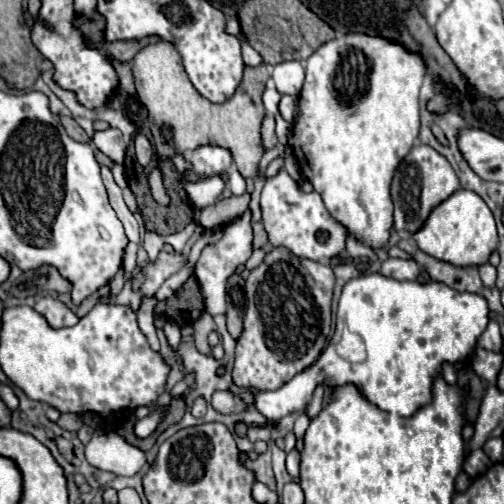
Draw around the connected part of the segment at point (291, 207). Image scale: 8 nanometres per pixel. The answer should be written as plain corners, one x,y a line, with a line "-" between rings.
280,168
276,176
266,180
260,198
260,208
262,224
268,232
268,242
272,246
286,246
298,258
308,260
334,258
346,250
346,240
350,236
348,228
330,216
318,192
304,192
284,168

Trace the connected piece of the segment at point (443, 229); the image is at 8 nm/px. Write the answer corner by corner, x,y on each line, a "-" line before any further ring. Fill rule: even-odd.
456,190
448,200
444,200
444,204
436,206
432,210
432,216
428,216
428,224
424,224
424,228
412,238
418,242
422,252
458,268
478,268
482,264
488,264
490,254
498,246
496,222
490,208
476,192
468,190

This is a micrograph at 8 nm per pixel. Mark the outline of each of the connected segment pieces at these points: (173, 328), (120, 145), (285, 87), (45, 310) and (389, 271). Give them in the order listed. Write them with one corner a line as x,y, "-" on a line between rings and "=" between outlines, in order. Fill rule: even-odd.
166,320
164,332
166,334
166,338
168,338
170,348
172,348
172,350
176,350
176,348
178,348
178,342
180,342
180,338
182,338
180,326
171,320
=
108,128
106,130
100,130
100,132
94,132
92,144
94,144
100,152
104,152
108,158
112,158
114,162
118,162
118,164
124,162
126,144
124,144
124,140
122,140
120,130
=
296,60
276,64
272,70
272,80
280,94
298,96
302,84
304,84
304,66
=
44,296
34,304
34,310
38,314
42,314
46,318
46,322
50,324
50,328
60,330
60,328
68,328
68,326
76,326
78,324
78,316
68,310
64,304
60,304
58,300
=
388,258
382,262
384,276
394,280
416,280
420,274
420,266
414,260
400,260
400,258

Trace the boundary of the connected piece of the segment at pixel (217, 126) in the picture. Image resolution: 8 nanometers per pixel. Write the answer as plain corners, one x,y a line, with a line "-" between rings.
158,42
144,46
132,60
132,74
138,98
148,108
148,122
158,160
170,160
174,154
184,154
186,150
196,150
198,146
220,146
232,154
234,166
244,178
256,176
258,162
264,154
260,124
266,114
262,106
262,90
270,76
266,64
260,68
246,66
240,88
236,88
236,96
224,104
212,104
204,100
196,88
192,88
180,54
172,48
172,44

